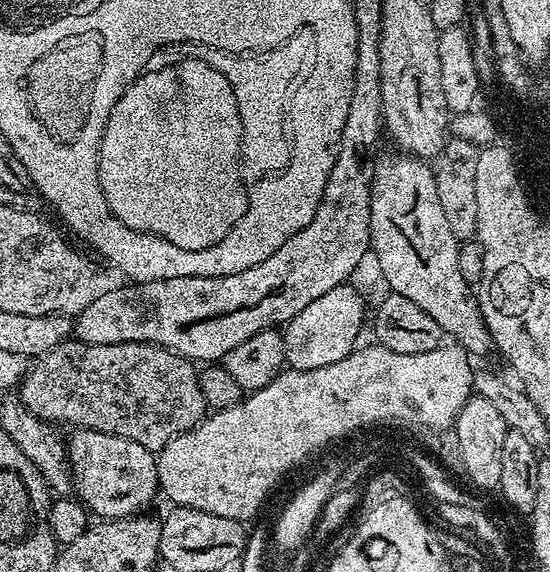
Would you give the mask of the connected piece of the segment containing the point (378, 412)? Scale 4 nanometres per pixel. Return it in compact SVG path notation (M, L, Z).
M369 342L366 348L354 348L343 362L331 362L331 366L319 366L319 370L283 370L270 384L248 393L235 406L210 411L190 432L167 442L167 446L156 453L160 491L170 500L170 505L249 522L260 510L261 503L270 499L269 484L273 484L293 460L301 460L309 448L317 448L318 444L329 440L329 436L345 440L356 428L365 428L368 424L368 428L375 426L383 418L412 420L419 416L424 420L442 421L454 417L473 392L475 368L469 363L469 353L456 342L414 356L395 354L395 350Z

